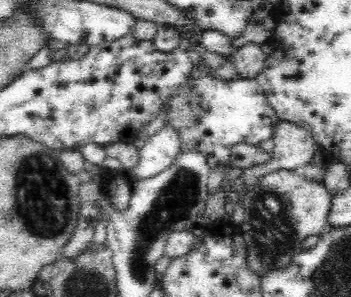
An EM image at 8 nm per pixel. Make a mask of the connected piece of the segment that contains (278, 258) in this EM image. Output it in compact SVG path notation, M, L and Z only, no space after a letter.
M278 170L246 188L240 199L246 213L239 229L248 244L249 265L264 277L270 269L286 267L296 252L303 251L304 238L322 233L333 194L323 183L306 179L298 171Z

